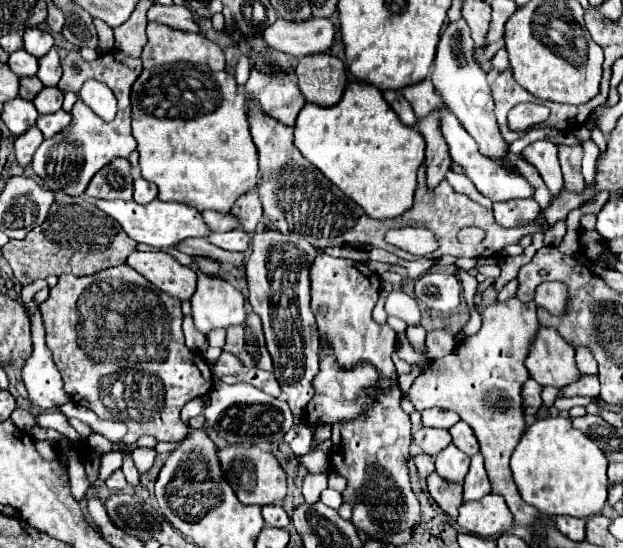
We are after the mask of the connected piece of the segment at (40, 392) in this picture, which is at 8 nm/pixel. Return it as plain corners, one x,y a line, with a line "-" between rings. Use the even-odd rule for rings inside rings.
35,281
31,285
25,285
23,291
21,291
23,303
31,309
31,337
33,337
33,353
23,365
23,383
25,383
27,391
29,391
29,401
33,405
37,405
39,409
55,409
57,405
69,401
69,395
63,391
61,375
59,375
59,371
57,371
57,367
55,367
55,363
51,359
51,351
45,345
45,331
43,331
43,321
41,321
41,315
39,315
39,305
33,303
33,293
47,286
47,281

